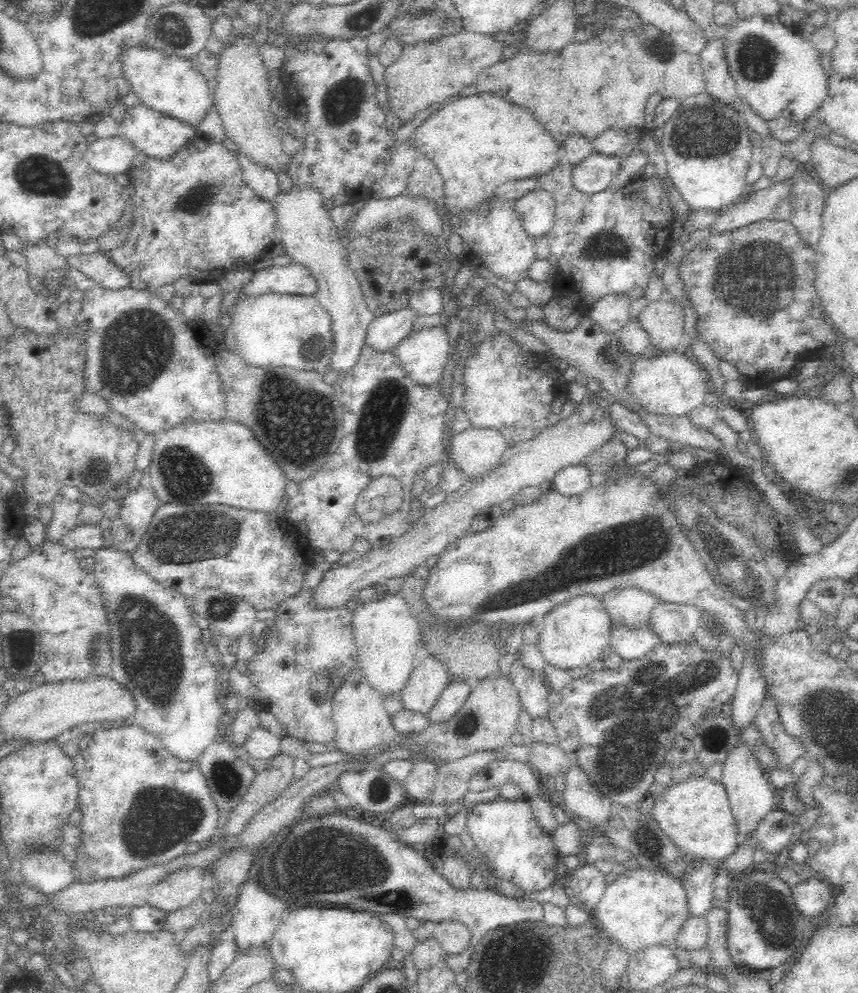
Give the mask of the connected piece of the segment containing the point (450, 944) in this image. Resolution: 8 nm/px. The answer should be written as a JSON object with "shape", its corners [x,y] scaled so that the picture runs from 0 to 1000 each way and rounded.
{"shape":[[[519,926],[502,932],[502,941],[510,945],[522,962],[541,959],[550,949],[549,937],[536,927]]]}

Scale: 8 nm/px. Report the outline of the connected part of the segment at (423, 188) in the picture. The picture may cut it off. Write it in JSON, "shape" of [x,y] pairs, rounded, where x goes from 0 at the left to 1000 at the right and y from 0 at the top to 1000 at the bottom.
{"shape":[[[490,153],[484,163],[483,175],[476,183],[476,194],[497,195],[497,198],[510,202],[513,207],[520,201],[516,197],[519,191],[517,179],[513,176],[513,171],[508,164],[498,156],[497,153]]]}

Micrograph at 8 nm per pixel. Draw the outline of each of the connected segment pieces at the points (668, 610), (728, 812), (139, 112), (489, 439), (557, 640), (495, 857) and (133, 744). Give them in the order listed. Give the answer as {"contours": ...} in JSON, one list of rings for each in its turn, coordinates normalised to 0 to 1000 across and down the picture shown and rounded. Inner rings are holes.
{"contours":[[[[772,607],[755,624],[770,647],[802,646],[814,630],[815,613],[804,608]]],[[[808,778],[793,789],[780,790],[774,799],[763,803],[763,816],[758,821],[793,856],[832,866],[845,866],[859,857],[864,847],[861,831],[841,787]]],[[[168,104],[148,110],[141,121],[140,135],[157,146],[160,153],[166,153],[175,159],[188,162],[198,161],[213,147],[231,137],[228,128],[185,113],[179,113]]],[[[547,429],[524,441],[521,457],[523,463],[548,480],[576,470],[592,450],[587,438],[579,431]]],[[[679,598],[648,608],[634,623],[619,633],[619,640],[625,646],[635,667],[650,673],[667,675],[703,664],[712,647],[714,632],[716,624],[702,603]]],[[[579,804],[573,808],[562,808],[550,811],[544,822],[544,838],[552,847],[554,853],[569,864],[570,875],[572,876],[573,888],[589,884],[598,887],[603,893],[614,899],[636,896],[650,884],[649,866],[653,858],[643,843],[643,838],[639,837],[628,829],[622,819],[622,813],[618,805],[607,804],[605,806],[589,806]]],[[[157,727],[149,730],[145,729],[140,733],[128,731],[128,733],[124,734],[117,730],[110,731],[105,733],[105,741],[107,742],[107,746],[100,752],[94,751],[93,756],[85,762],[90,783],[89,815],[93,815],[93,818],[96,818],[96,824],[93,824],[93,829],[91,830],[94,838],[94,841],[91,842],[93,844],[93,852],[86,855],[89,857],[89,864],[84,866],[84,871],[82,871],[86,886],[94,889],[106,889],[113,886],[147,885],[152,881],[156,881],[157,878],[166,877],[172,873],[191,872],[193,869],[198,869],[203,865],[213,862],[217,859],[217,852],[221,848],[238,853],[251,847],[249,838],[256,832],[254,829],[254,826],[256,826],[256,821],[254,820],[256,814],[252,807],[249,807],[249,803],[247,803],[241,783],[233,773],[231,761],[207,761],[191,749],[191,746],[184,740],[172,737],[172,735],[163,732]]]]}

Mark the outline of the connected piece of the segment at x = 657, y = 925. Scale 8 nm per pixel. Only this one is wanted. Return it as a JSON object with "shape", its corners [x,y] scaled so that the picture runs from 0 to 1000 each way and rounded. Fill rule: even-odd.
{"shape":[[[746,871],[745,874],[727,876],[712,890],[706,893],[699,908],[689,916],[691,928],[706,939],[706,942],[714,944],[737,960],[754,955],[756,952],[779,952],[784,953],[788,941],[793,939],[795,931],[804,923],[802,899],[796,891],[795,882],[786,882],[782,878],[772,876],[755,876]]]}

